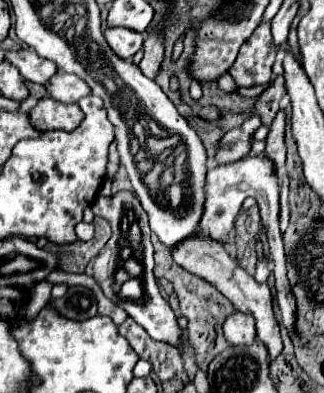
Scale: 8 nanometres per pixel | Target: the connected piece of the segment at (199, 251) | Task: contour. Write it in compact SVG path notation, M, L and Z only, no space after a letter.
M199 233L197 237L189 237L187 241L179 243L173 251L173 261L183 267L185 271L205 279L207 283L215 285L217 291L221 291L231 303L235 309L243 311L243 313L251 313L255 317L255 323L257 323L257 339L263 341L269 349L269 357L275 359L281 349L283 349L283 343L281 343L281 337L279 337L279 323L275 319L275 313L273 313L273 305L271 305L271 291L267 287L267 283L257 283L253 275L249 275L243 267L239 267L239 263L225 251L223 245L219 245L217 241L211 241L207 235Z

